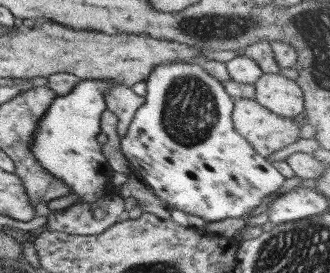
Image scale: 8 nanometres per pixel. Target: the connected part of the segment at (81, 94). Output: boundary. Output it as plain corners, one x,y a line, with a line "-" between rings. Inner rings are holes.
106,79
81,80
68,94
52,101
33,134
32,150
37,161
69,186
69,194
78,194
77,203
95,205
102,197
116,194
109,187
114,171
101,151
104,146
96,141
96,136
102,133
102,113
107,109
105,94
113,85
116,84

